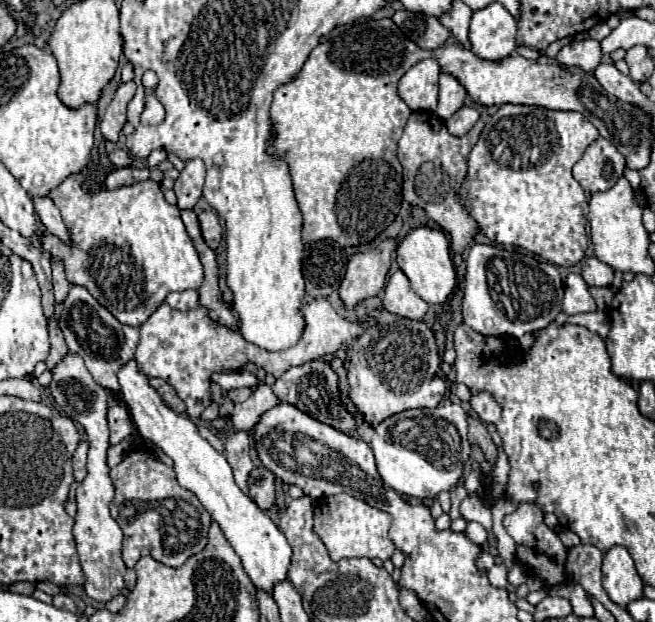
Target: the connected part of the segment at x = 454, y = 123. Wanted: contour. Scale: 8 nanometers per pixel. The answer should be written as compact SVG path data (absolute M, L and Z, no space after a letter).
M460 107L448 121L446 121L446 127L448 127L448 131L452 133L452 135L464 135L464 133L468 133L472 127L474 127L474 123L480 119L480 113L474 109L474 107Z

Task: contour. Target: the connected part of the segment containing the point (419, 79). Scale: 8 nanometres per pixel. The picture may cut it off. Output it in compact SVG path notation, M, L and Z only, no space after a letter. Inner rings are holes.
M436 59L418 61L402 75L398 95L412 111L434 111L438 105L438 75L440 65Z

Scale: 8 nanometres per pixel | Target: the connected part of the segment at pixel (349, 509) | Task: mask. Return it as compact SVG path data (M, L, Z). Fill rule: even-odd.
M346 493L326 499L324 505L322 501L318 501L314 509L314 533L322 539L332 561L340 561L344 557L380 557L382 561L390 559L396 549L392 539L388 537L390 521L392 517L388 513L382 513L380 509L374 509Z

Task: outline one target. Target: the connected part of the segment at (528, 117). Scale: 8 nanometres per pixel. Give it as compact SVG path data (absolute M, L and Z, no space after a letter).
M502 105L486 121L478 143L468 155L468 175L460 189L468 213L476 219L486 237L498 245L524 247L560 267L576 265L588 247L588 193L572 177L572 167L594 139L598 139L598 129L594 129L582 113L550 111L528 105Z

